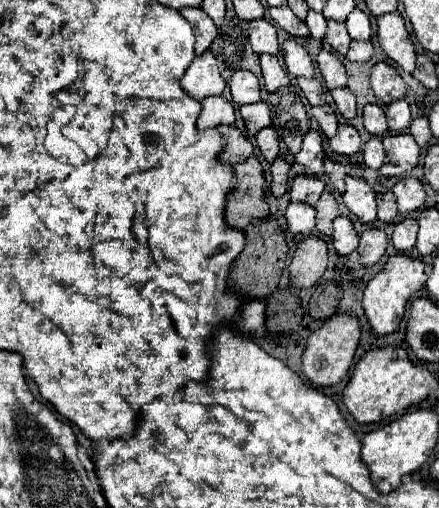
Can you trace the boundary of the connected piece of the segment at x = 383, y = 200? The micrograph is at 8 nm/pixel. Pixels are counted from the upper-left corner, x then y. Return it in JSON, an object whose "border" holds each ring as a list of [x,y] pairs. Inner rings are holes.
{"border":[[[390,190],[388,192],[382,192],[382,194],[378,194],[376,202],[378,202],[378,220],[384,222],[384,224],[394,222],[394,218],[398,216],[394,194]]]}

